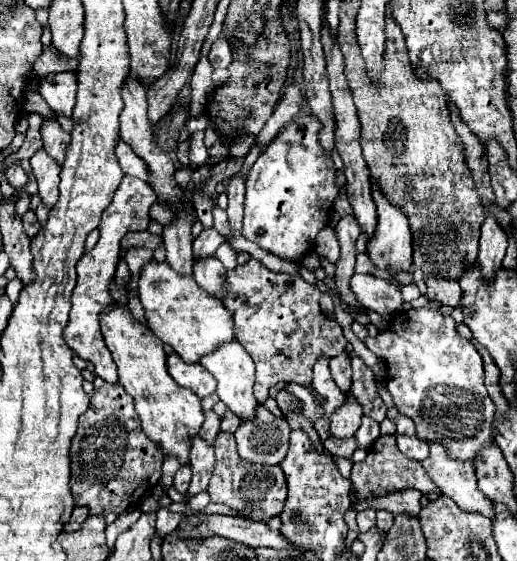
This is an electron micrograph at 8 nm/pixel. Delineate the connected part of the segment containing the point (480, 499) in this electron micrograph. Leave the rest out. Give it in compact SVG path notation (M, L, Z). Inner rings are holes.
M431 443L431 455L421 465L433 483L449 495L459 509L483 513L491 521L495 519L493 503L477 489L477 477L471 461L449 459L441 445Z

